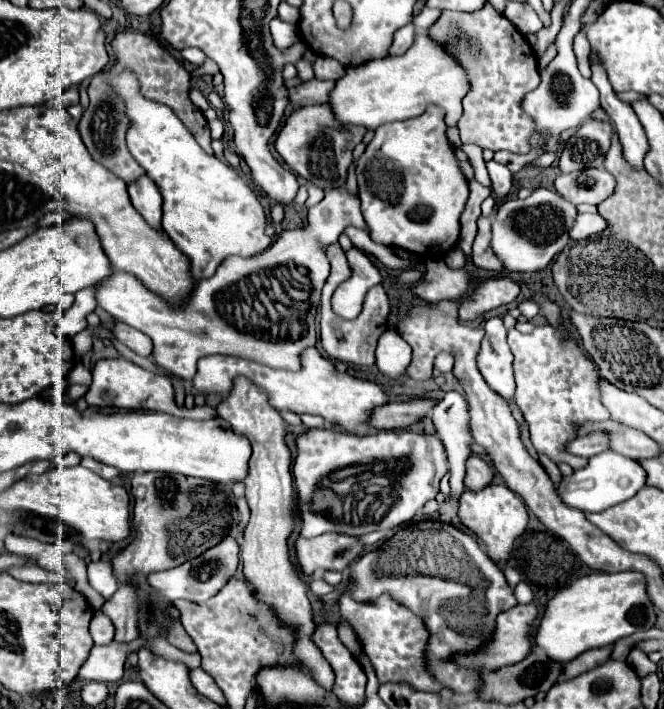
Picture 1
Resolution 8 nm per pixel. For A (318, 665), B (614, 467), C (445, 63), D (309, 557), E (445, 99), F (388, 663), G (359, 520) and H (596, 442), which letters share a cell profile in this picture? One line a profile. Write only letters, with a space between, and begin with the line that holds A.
A
B
C E
D
F
G
H

